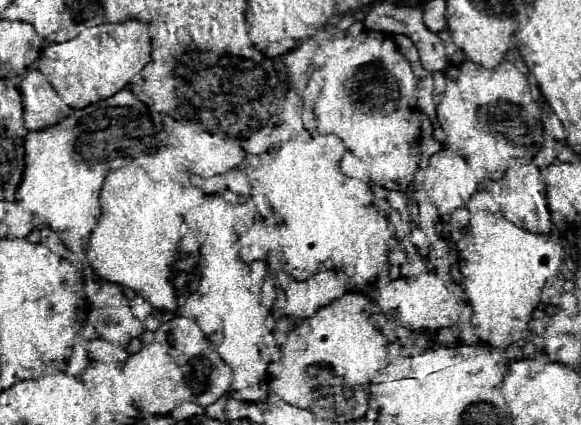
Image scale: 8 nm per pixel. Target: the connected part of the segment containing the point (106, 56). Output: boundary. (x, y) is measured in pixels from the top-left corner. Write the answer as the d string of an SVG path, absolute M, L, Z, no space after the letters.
M138 20L122 24L100 24L84 28L68 42L52 42L38 60L40 70L48 76L56 94L70 108L84 108L90 102L100 102L120 88L130 84L130 78L150 60L150 34Z

